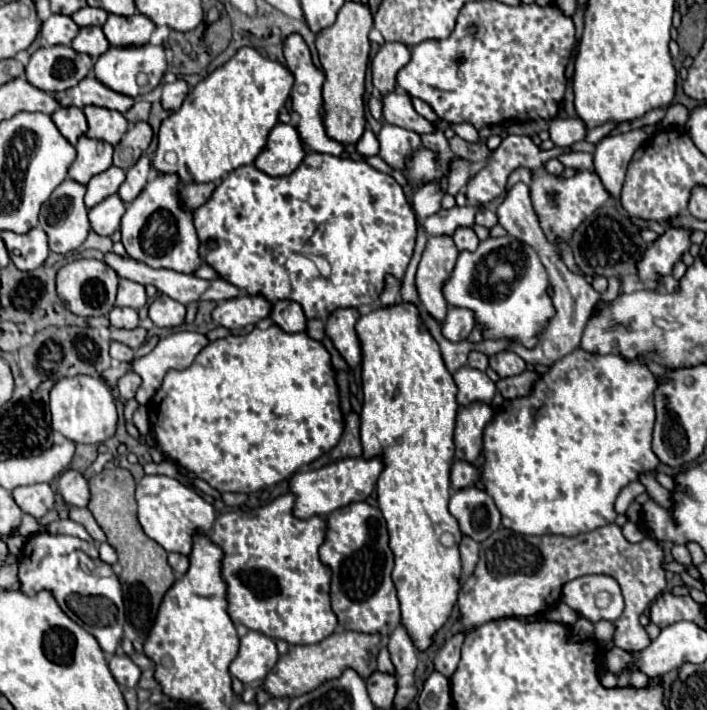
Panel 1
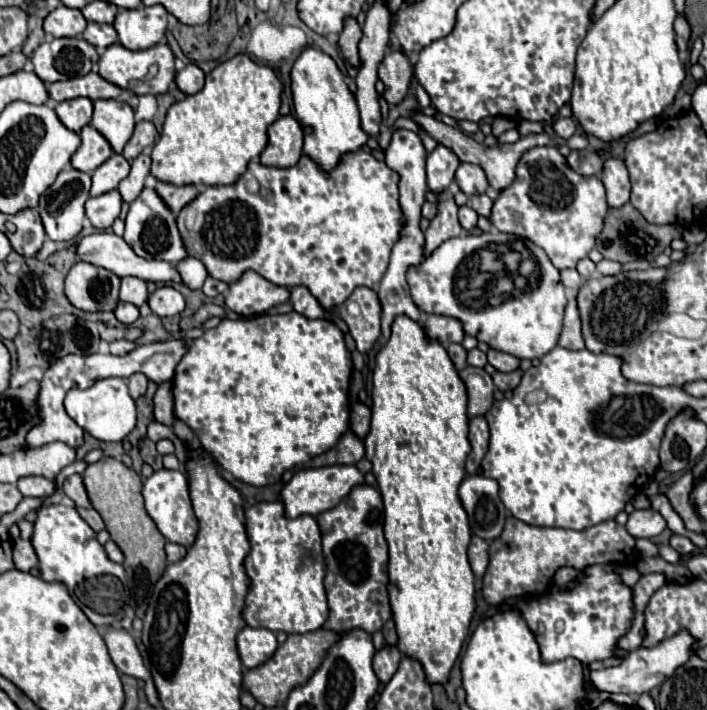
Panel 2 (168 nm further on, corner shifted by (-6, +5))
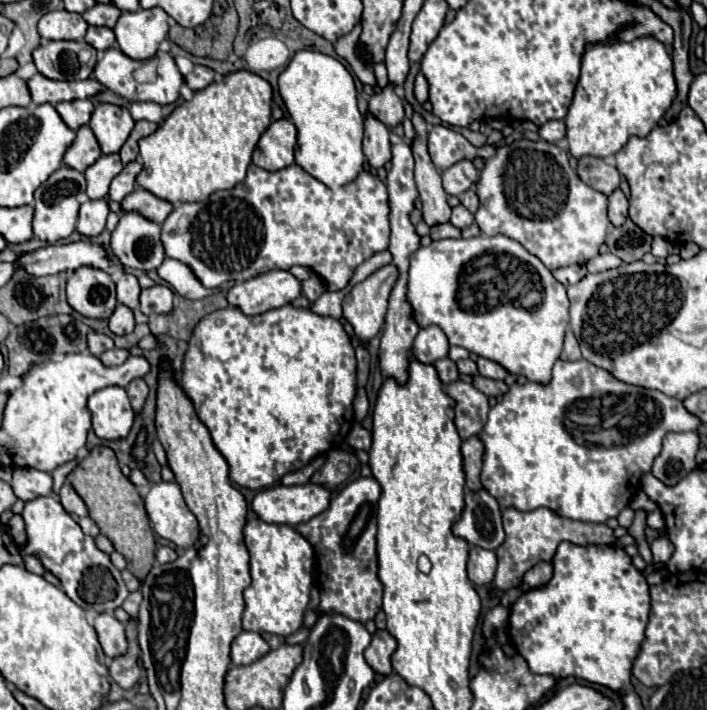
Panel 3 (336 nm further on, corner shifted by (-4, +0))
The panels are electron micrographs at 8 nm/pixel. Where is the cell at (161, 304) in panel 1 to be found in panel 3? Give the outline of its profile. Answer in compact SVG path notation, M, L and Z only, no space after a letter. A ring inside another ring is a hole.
M163 285L141 291L141 311L151 313L171 313L173 311L173 291Z

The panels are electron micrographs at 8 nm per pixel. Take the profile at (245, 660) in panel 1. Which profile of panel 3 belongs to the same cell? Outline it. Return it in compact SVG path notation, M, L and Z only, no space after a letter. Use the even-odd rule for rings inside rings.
M241 631L231 643L231 663L249 665L269 653L269 643L255 631Z

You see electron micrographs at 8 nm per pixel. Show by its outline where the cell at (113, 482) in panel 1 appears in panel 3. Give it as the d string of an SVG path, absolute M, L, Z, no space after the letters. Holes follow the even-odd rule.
M109 447L91 449L89 457L85 457L71 473L69 483L75 487L79 497L85 501L91 519L97 523L99 531L113 543L115 551L119 551L127 559L127 569L139 579L145 581L145 575L153 569L155 563L155 533L149 525L143 499L137 493L137 487L125 477L117 465L117 457Z

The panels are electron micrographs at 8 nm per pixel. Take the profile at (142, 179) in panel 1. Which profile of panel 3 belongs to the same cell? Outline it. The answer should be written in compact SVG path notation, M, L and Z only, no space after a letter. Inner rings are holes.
M131 161L125 165L125 169L111 181L111 189L109 189L109 199L113 201L121 201L125 199L125 195L129 195L135 189L135 179L141 173L143 165L139 161Z

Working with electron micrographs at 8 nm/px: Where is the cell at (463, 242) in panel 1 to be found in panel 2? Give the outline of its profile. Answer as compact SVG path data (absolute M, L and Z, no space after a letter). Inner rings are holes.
M461 206L459 208L459 222L461 222L461 226L465 230L475 228L475 224L477 224L477 212L473 208L469 208L469 206Z

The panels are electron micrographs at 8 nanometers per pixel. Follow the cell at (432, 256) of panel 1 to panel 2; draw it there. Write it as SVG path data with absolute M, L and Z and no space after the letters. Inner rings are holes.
M445 188L437 194L437 214L425 230L425 256L431 254L431 250L435 250L435 246L445 242L447 238L455 238L461 234L463 228L457 220L457 204L453 200L453 194Z

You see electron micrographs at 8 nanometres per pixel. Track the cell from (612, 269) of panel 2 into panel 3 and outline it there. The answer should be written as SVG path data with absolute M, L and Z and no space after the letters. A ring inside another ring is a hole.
M605 253L605 255L593 257L593 259L587 263L587 271L589 271L589 273L601 273L601 271L609 271L609 269L619 267L619 265L621 265L621 259L617 259L617 257L611 255L611 253Z

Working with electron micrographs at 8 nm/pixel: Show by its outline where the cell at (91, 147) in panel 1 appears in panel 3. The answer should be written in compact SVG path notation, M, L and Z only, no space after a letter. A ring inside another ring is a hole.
M83 125L79 131L77 131L77 139L73 141L73 145L67 149L65 153L65 165L69 165L71 169L75 171L85 171L87 167L91 167L99 157L101 157L101 147L93 135L93 131Z

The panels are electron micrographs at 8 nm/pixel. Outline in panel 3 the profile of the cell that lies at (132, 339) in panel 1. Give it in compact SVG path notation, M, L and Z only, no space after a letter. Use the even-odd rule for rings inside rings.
M89 331L89 335L87 335L87 343L89 343L91 353L93 353L93 355L97 355L97 357L99 357L103 351L107 351L107 349L113 349L113 347L115 347L115 343L113 343L113 339L111 339L111 337L101 335L101 333L95 333L95 331Z

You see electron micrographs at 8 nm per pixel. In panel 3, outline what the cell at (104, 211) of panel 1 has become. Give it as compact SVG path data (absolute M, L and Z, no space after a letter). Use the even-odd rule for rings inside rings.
M97 199L97 201L87 201L79 209L79 221L77 229L85 237L95 237L105 229L105 221L109 215L109 203L107 199Z

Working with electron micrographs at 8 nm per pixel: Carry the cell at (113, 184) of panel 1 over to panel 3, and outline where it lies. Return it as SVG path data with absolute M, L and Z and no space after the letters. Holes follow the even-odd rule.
M101 155L87 171L87 195L89 199L103 199L109 193L111 181L123 171L119 155Z

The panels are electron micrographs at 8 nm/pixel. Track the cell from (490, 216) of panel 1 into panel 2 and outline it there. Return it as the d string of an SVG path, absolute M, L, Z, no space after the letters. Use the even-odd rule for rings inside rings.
M475 194L469 198L469 206L479 214L479 216L489 216L491 214L491 198L487 194Z

